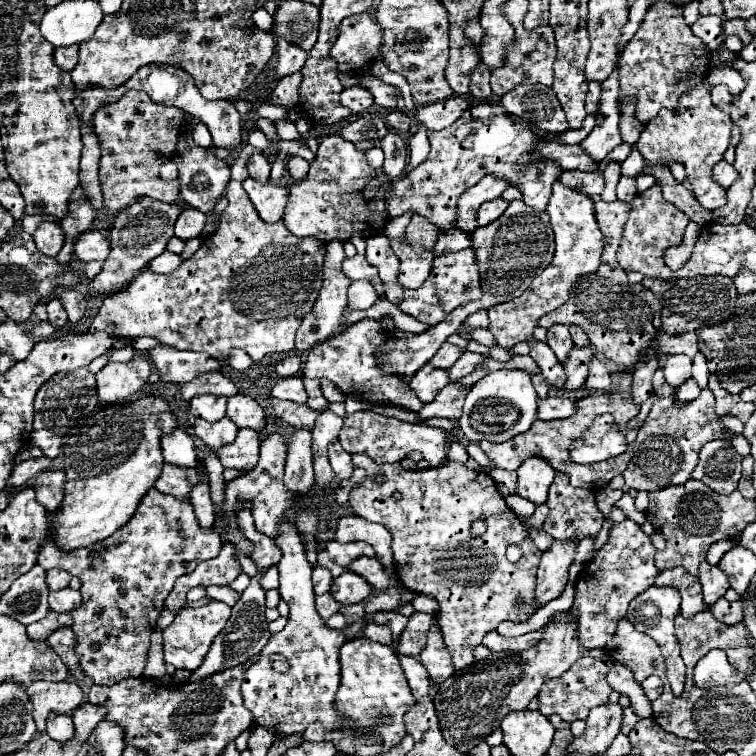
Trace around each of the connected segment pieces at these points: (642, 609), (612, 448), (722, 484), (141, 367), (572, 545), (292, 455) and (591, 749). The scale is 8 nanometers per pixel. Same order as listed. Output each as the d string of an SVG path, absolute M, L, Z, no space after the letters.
M650 587L630 601L630 607L626 613L626 617L630 619L630 623L638 631L642 631L642 633L650 635L654 641L658 641L662 655L666 659L666 675L668 675L668 681L670 681L672 691L676 695L682 693L684 679L686 679L686 673L684 673L686 667L684 667L682 657L680 657L680 645L674 637L674 617L678 615L678 611L680 611L680 593L676 589L672 589L672 587Z
M600 415L582 439L570 445L570 457L576 463L596 463L616 457L628 449L626 439L620 435L618 425L610 415Z
M710 441L700 449L700 461L692 479L706 483L712 491L728 495L738 487L742 457L728 441Z
M136 355L128 363L108 363L96 373L96 395L104 403L126 399L138 393L152 373L146 355Z
M554 539L550 549L542 553L542 561L538 567L538 587L536 601L538 605L546 605L550 599L558 597L568 581L568 569L574 561L578 541L558 541Z
M296 429L288 437L288 459L286 459L284 483L290 491L300 495L306 495L314 483L310 445L312 445L310 429Z
M614 703L598 705L590 709L588 727L578 739L572 741L568 753L572 751L578 751L582 755L604 753L614 741L614 737L620 733L620 729L622 729L622 707Z

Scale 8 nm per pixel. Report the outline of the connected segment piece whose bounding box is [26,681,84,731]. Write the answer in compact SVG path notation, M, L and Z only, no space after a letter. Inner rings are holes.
M34 681L26 689L28 697L34 703L34 721L38 731L44 731L44 723L48 719L48 713L66 713L72 715L74 709L84 701L82 687L72 681L52 683L52 681Z

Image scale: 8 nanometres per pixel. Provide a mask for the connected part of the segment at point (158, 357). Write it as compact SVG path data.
M160 345L152 351L148 351L154 367L158 369L162 381L174 381L174 383L188 383L202 373L220 371L220 363L206 355L206 353L194 353L194 351L178 351L168 345Z

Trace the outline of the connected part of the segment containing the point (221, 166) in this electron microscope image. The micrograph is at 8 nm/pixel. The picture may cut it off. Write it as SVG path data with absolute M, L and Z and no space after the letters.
M184 133L178 141L178 149L176 149L178 157L174 159L178 163L178 177L180 177L180 193L184 203L188 203L190 207L202 211L202 213L210 213L214 209L214 205L220 201L220 197L226 191L226 185L230 181L230 165L226 161L216 159L214 155L210 155L206 149L194 145L190 133Z

